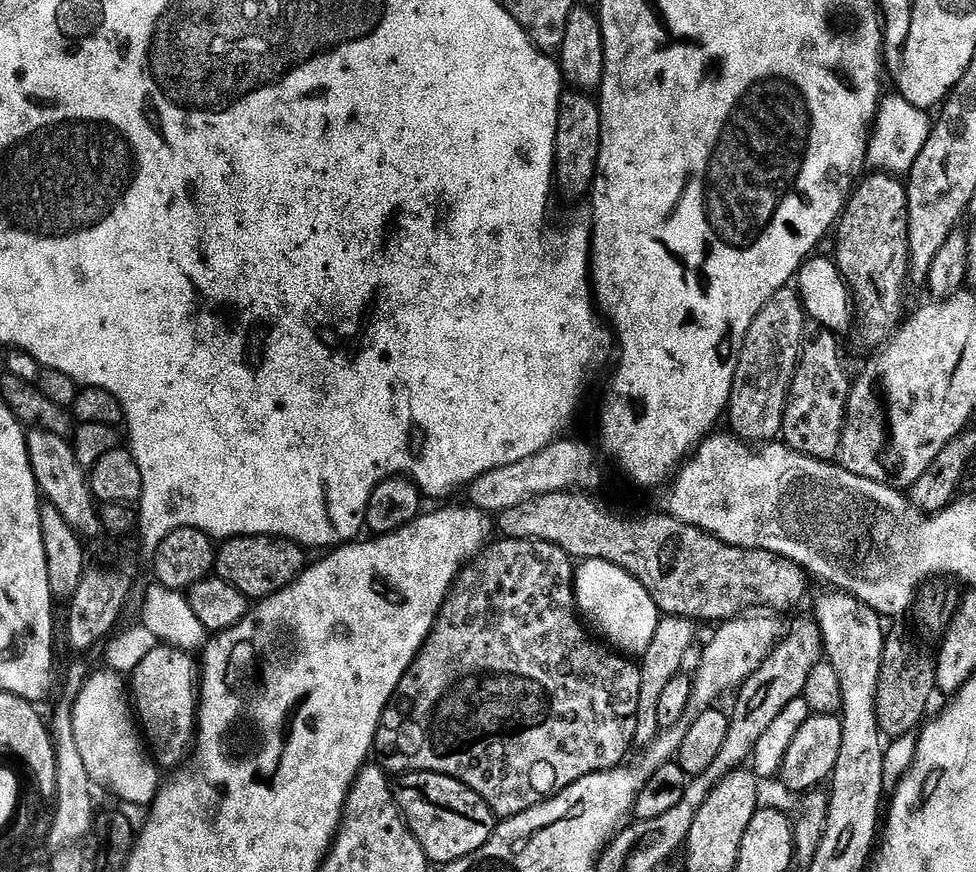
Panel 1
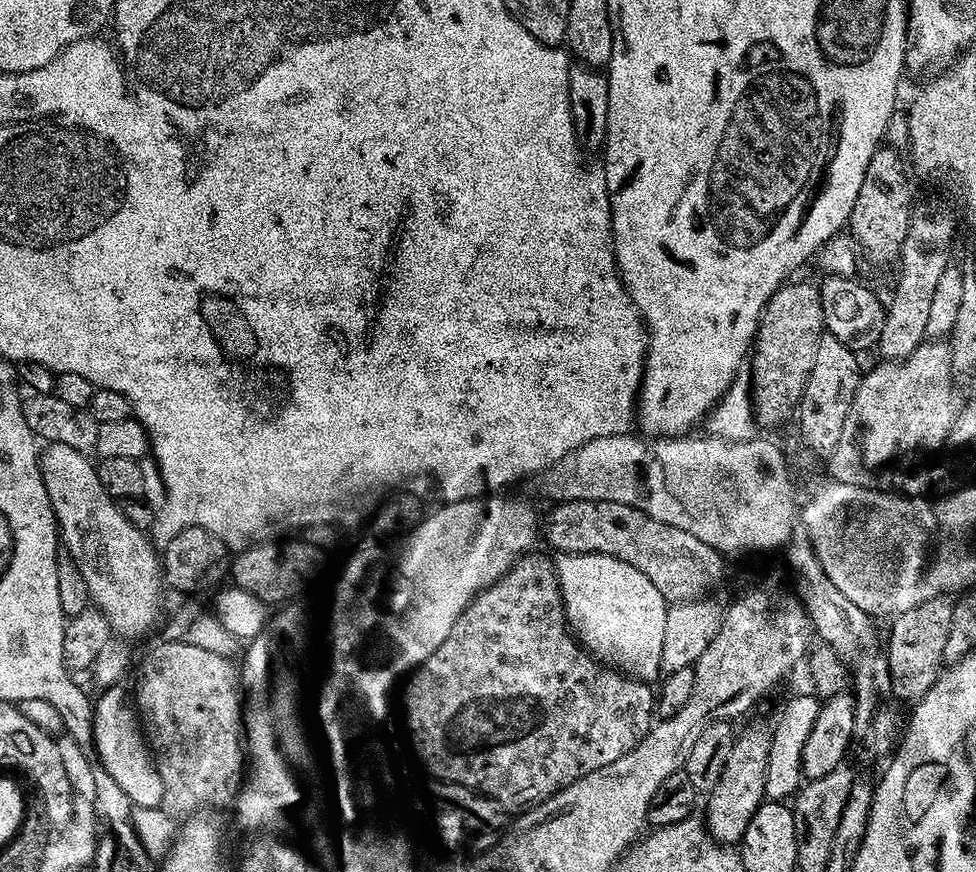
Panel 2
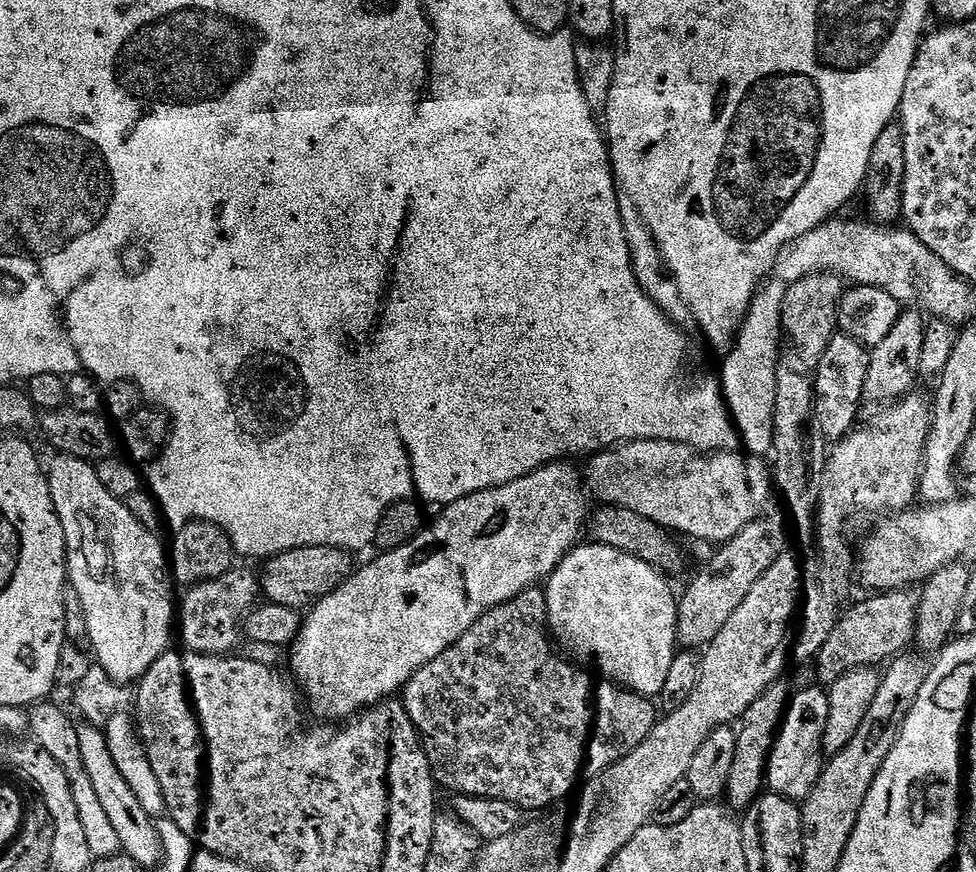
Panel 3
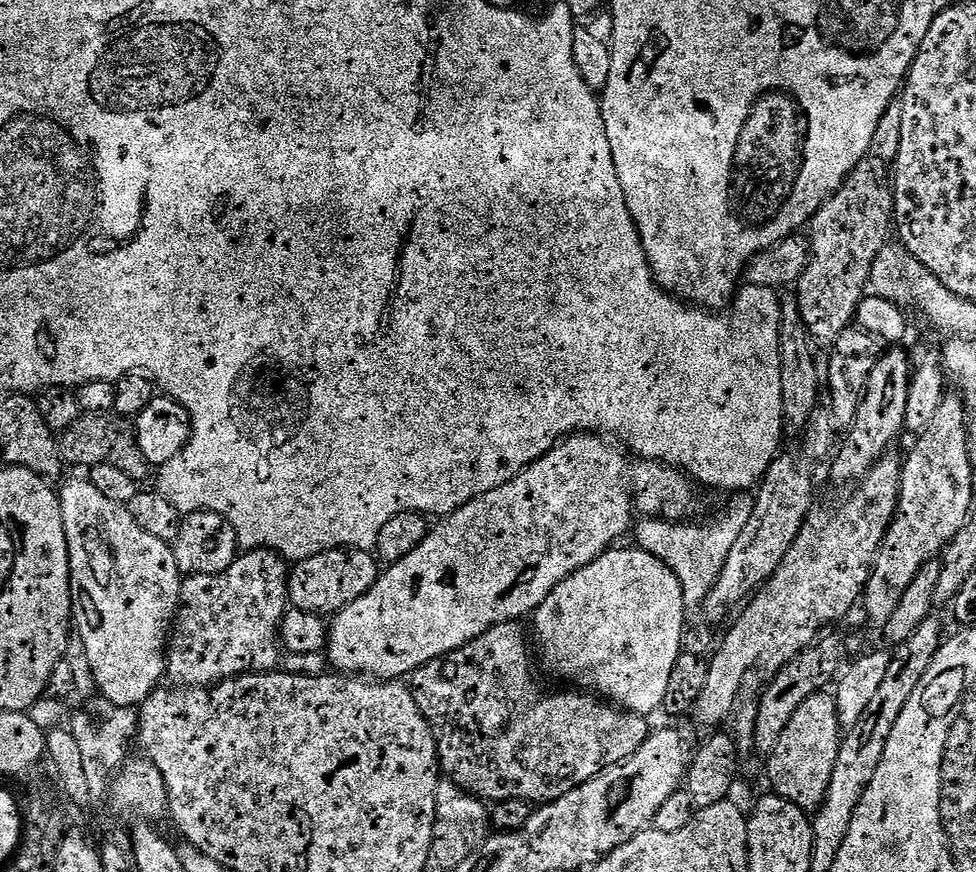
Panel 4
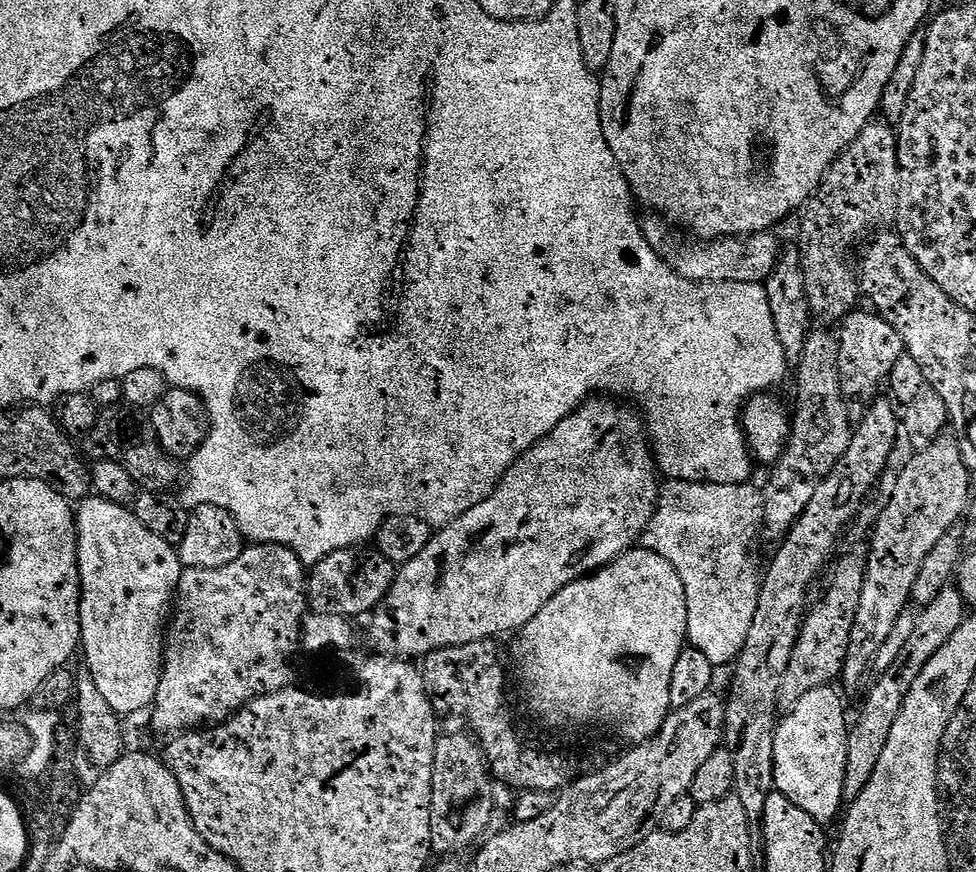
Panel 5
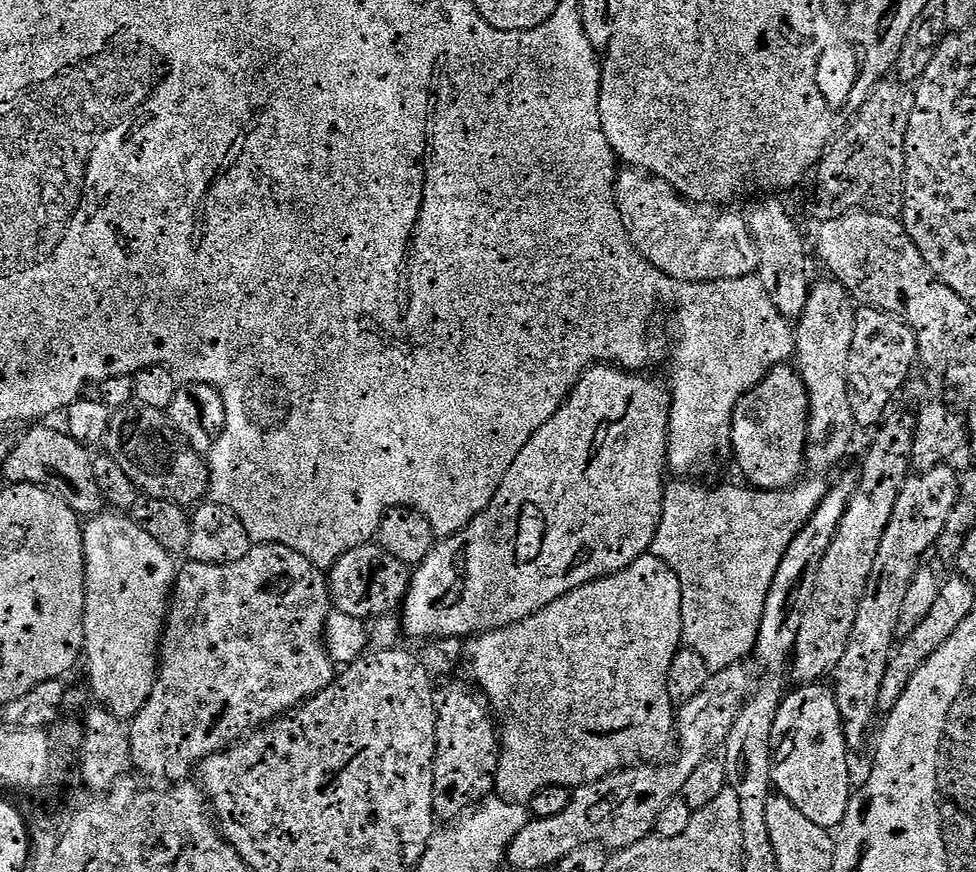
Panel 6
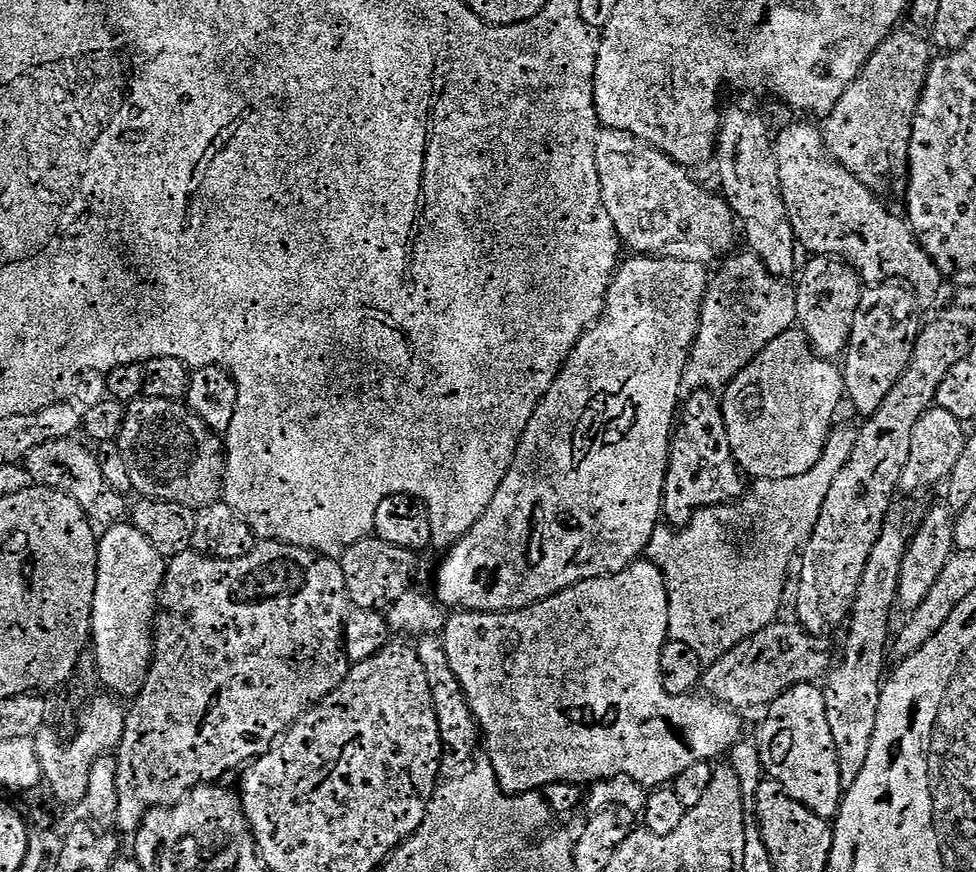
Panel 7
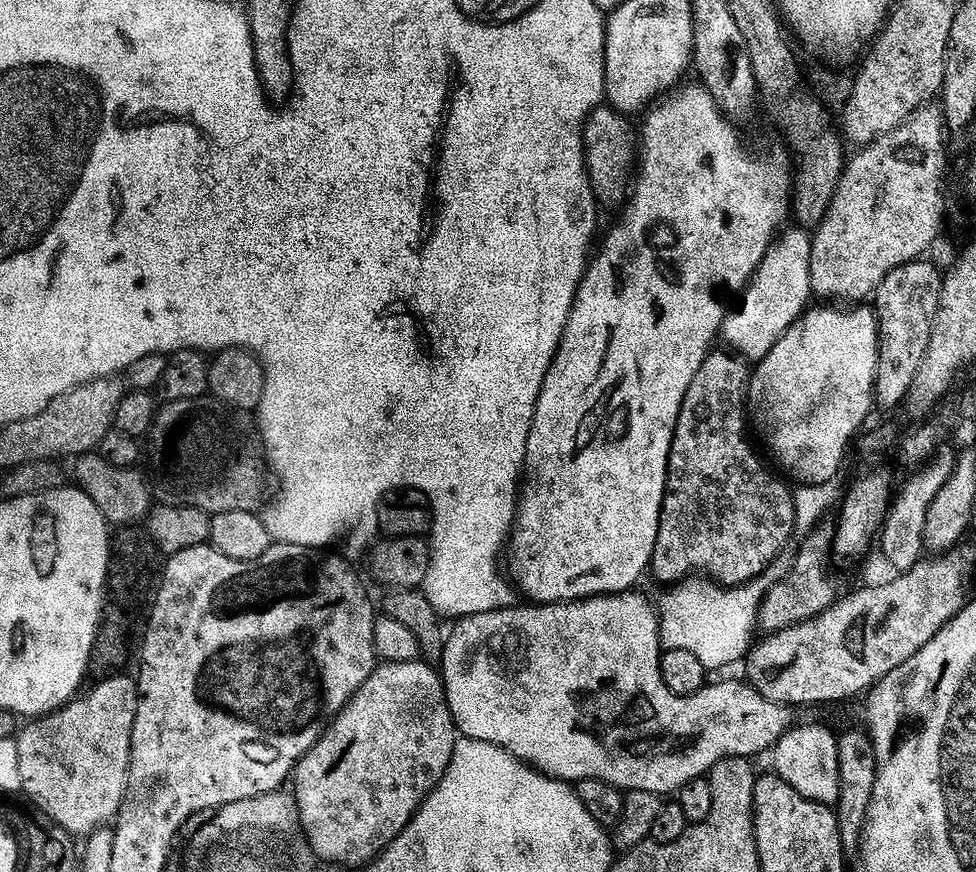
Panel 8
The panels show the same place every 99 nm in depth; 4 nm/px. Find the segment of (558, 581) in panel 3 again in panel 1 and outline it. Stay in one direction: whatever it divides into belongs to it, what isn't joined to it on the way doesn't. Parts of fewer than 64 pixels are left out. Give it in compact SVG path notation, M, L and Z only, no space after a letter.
M601 560L583 561L574 572L574 595L583 619L589 625L592 623L617 653L636 658L654 642L654 630L658 630L662 619L661 610L654 598L650 598L646 586L625 568Z

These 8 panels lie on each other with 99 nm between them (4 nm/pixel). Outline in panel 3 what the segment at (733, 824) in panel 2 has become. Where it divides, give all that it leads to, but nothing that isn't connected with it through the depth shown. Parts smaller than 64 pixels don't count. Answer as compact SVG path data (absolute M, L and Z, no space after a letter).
M781 678L753 702L744 712L738 724L736 749L734 750L734 766L730 766L730 778L726 800L733 809L747 810L755 800L759 800L766 788L768 763L776 745L776 736L784 725L784 715L788 713L789 703L794 695L794 688Z

